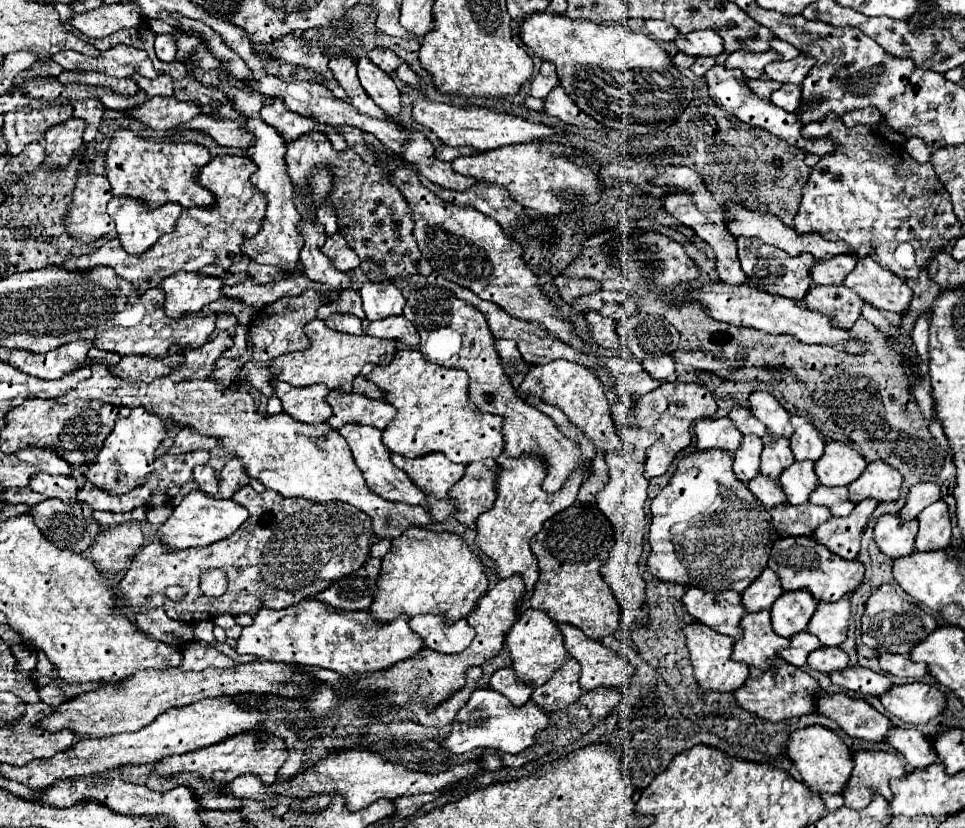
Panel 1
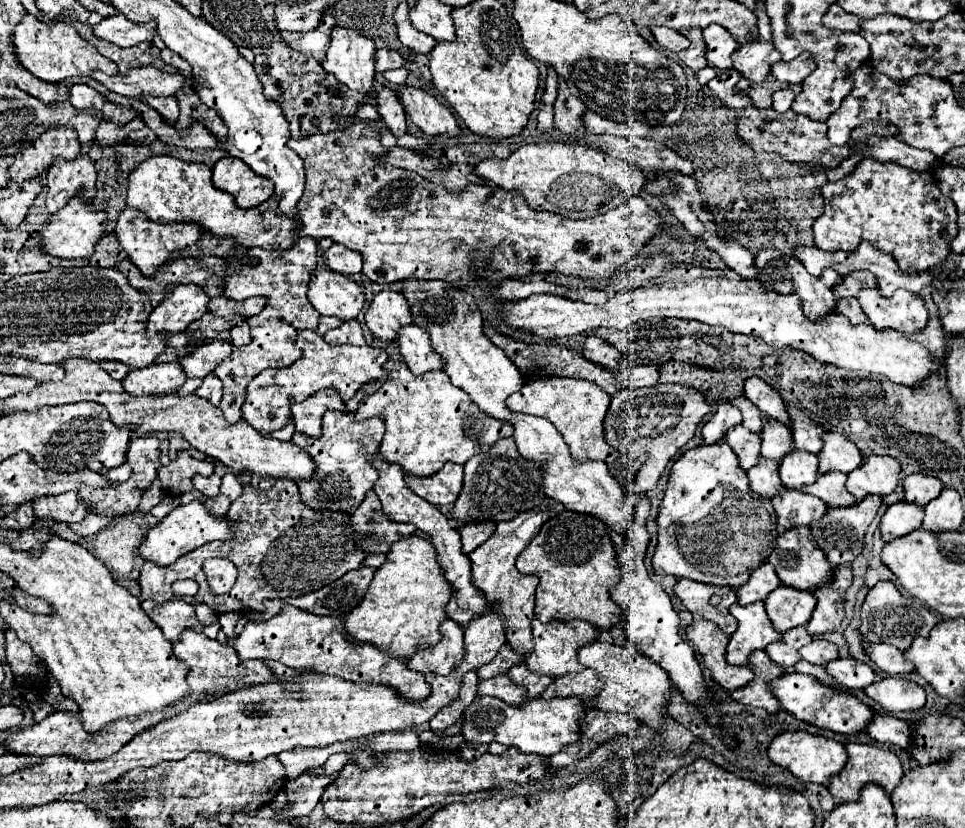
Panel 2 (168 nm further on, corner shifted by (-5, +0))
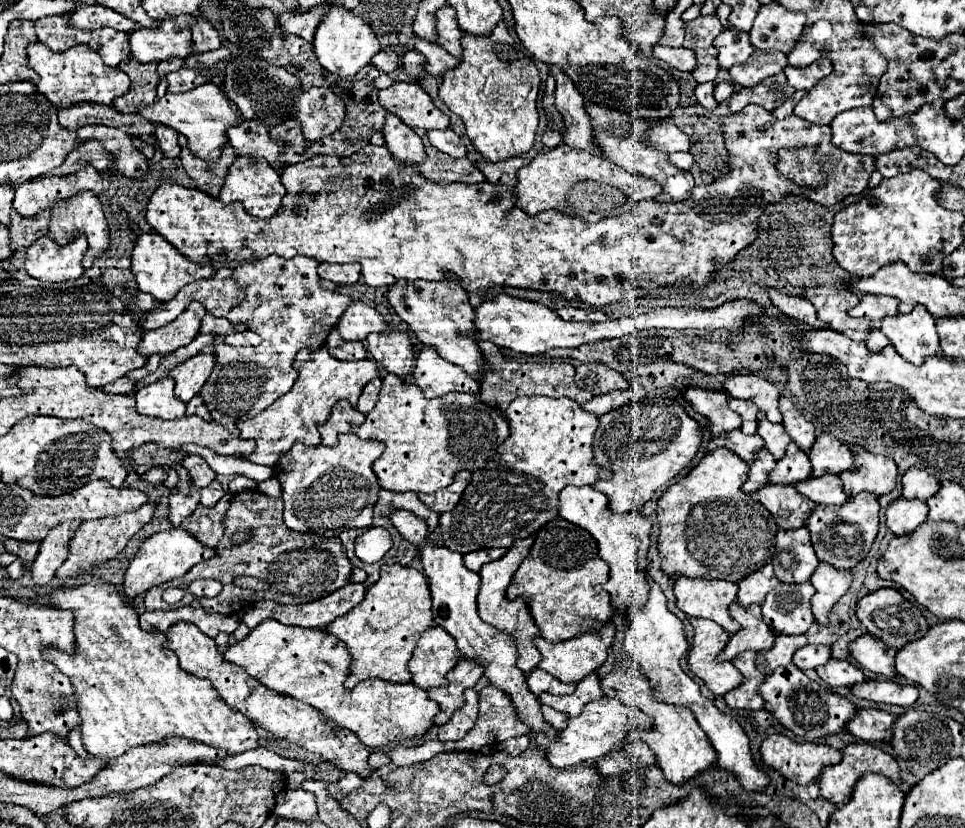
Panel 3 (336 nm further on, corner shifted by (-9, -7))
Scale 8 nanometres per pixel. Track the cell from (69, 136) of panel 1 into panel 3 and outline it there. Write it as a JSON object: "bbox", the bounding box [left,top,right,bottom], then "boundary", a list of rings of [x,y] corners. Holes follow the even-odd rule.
{"bbox":[49,190,109,258],"boundary":[[[91,190],[77,192],[65,200],[55,202],[51,208],[49,232],[57,238],[55,242],[67,242],[71,234],[87,234],[89,258],[97,258],[103,250],[109,248],[109,226],[101,202]]]}

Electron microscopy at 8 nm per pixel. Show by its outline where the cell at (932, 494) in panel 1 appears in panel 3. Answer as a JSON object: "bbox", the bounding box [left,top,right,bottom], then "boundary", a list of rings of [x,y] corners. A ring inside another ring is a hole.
{"bbox":[901,468,941,502],"boundary":[[[919,468],[907,470],[901,482],[903,482],[903,496],[921,502],[927,502],[931,496],[935,496],[941,486],[933,476],[929,476],[925,470]]]}

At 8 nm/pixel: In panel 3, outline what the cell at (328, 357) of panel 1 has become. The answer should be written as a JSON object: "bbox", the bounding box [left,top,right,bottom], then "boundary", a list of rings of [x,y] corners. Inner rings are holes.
{"bbox":[239,346,379,466],"boundary":[[[327,346],[321,348],[301,348],[293,366],[299,370],[299,378],[295,380],[293,388],[277,398],[269,408],[257,414],[251,420],[239,422],[241,438],[253,438],[257,442],[255,454],[251,454],[251,462],[263,466],[275,466],[279,460],[279,452],[291,450],[291,444],[301,440],[305,446],[317,446],[315,440],[315,424],[323,424],[331,414],[331,408],[341,400],[347,398],[351,406],[357,406],[357,400],[365,388],[365,384],[373,378],[379,378],[379,368],[375,360],[357,360],[357,362],[343,362],[333,358],[327,352]]]}

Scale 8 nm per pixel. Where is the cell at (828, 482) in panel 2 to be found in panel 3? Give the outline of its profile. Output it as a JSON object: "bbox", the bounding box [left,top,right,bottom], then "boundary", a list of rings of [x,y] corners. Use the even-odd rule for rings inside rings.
{"bbox":[795,474,849,504],"boundary":[[[823,474],[819,478],[809,478],[807,482],[801,482],[799,486],[795,486],[797,492],[801,492],[803,496],[807,496],[809,500],[817,502],[817,504],[845,504],[849,498],[843,490],[843,482],[839,476],[835,474]]]}

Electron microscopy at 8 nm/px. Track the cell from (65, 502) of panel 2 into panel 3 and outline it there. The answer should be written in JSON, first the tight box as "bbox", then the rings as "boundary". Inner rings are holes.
{"bbox":[31,520,79,584],"boundary":[[[79,520],[61,522],[55,528],[47,532],[47,536],[41,540],[39,554],[31,566],[31,574],[35,584],[47,584],[49,578],[55,574],[55,570],[67,560],[69,554],[69,540],[75,534]]]}

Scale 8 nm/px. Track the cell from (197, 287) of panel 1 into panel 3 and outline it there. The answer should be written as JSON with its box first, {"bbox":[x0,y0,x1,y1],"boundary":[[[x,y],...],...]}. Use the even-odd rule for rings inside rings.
{"bbox":[139,300,207,354],"boundary":[[[193,300],[173,322],[165,324],[163,328],[149,330],[139,342],[141,354],[169,354],[181,346],[187,346],[197,334],[201,326],[201,318],[207,314],[207,310],[201,306],[201,302]]]}

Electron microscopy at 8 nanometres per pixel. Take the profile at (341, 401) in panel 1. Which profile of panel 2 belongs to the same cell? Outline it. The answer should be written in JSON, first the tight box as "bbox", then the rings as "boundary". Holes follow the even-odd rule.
{"bbox":[293,411,385,513],"boundary":[[[327,411],[323,417],[323,435],[319,439],[307,437],[303,433],[293,433],[293,443],[315,459],[315,475],[311,479],[297,481],[301,501],[315,511],[341,511],[351,513],[353,507],[359,507],[365,499],[365,493],[373,489],[377,481],[377,471],[371,463],[371,455],[379,451],[381,439],[385,433],[385,423],[379,417],[367,421],[355,421],[351,413]]]}

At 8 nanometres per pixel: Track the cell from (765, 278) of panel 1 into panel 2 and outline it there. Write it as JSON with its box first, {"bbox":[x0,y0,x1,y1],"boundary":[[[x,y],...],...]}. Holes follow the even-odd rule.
{"bbox":[755,249,839,321],"boundary":[[[763,249],[763,251],[759,251],[757,257],[755,257],[755,263],[757,263],[757,271],[759,271],[759,281],[765,287],[771,287],[773,291],[783,293],[783,295],[797,293],[801,297],[803,309],[805,309],[805,313],[809,315],[811,321],[823,319],[823,315],[829,315],[829,313],[835,311],[837,297],[831,293],[831,287],[835,287],[835,283],[839,283],[839,273],[827,269],[827,271],[823,271],[823,275],[815,277],[815,275],[807,273],[807,269],[803,267],[803,263],[799,259],[785,257],[777,249]]]}

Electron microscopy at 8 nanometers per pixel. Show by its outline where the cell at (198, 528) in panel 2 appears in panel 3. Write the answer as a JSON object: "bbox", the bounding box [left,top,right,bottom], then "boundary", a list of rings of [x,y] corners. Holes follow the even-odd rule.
{"bbox":[123,526,217,598],"boundary":[[[177,526],[177,528],[171,528],[171,530],[165,530],[165,532],[157,532],[153,536],[149,536],[143,546],[137,550],[137,554],[133,556],[129,568],[127,568],[127,574],[125,574],[125,580],[123,580],[123,588],[125,588],[125,594],[129,594],[129,598],[135,598],[137,594],[143,594],[147,592],[151,586],[157,586],[157,584],[163,584],[163,582],[169,582],[173,578],[179,578],[183,576],[191,566],[203,562],[203,560],[209,560],[217,554],[215,548],[207,548],[203,546],[187,528],[183,526]]]}

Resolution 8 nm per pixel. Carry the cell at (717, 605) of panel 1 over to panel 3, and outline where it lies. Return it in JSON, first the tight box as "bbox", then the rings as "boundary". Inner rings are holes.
{"bbox":[675,576,739,634],"boundary":[[[681,576],[675,582],[675,596],[679,610],[689,618],[709,618],[729,634],[739,630],[739,624],[729,616],[729,606],[737,598],[737,584],[723,580],[711,582],[711,578],[693,580]]]}

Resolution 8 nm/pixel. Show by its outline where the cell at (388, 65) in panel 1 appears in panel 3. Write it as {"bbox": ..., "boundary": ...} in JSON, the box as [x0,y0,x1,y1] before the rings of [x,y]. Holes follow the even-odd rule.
{"bbox":[371,50,399,74],"boundary":[[[381,50],[379,54],[375,54],[375,58],[371,60],[371,64],[373,64],[379,72],[383,72],[383,74],[391,74],[391,72],[395,72],[395,70],[399,68],[399,58],[397,58],[395,52],[385,52],[385,50]]]}

